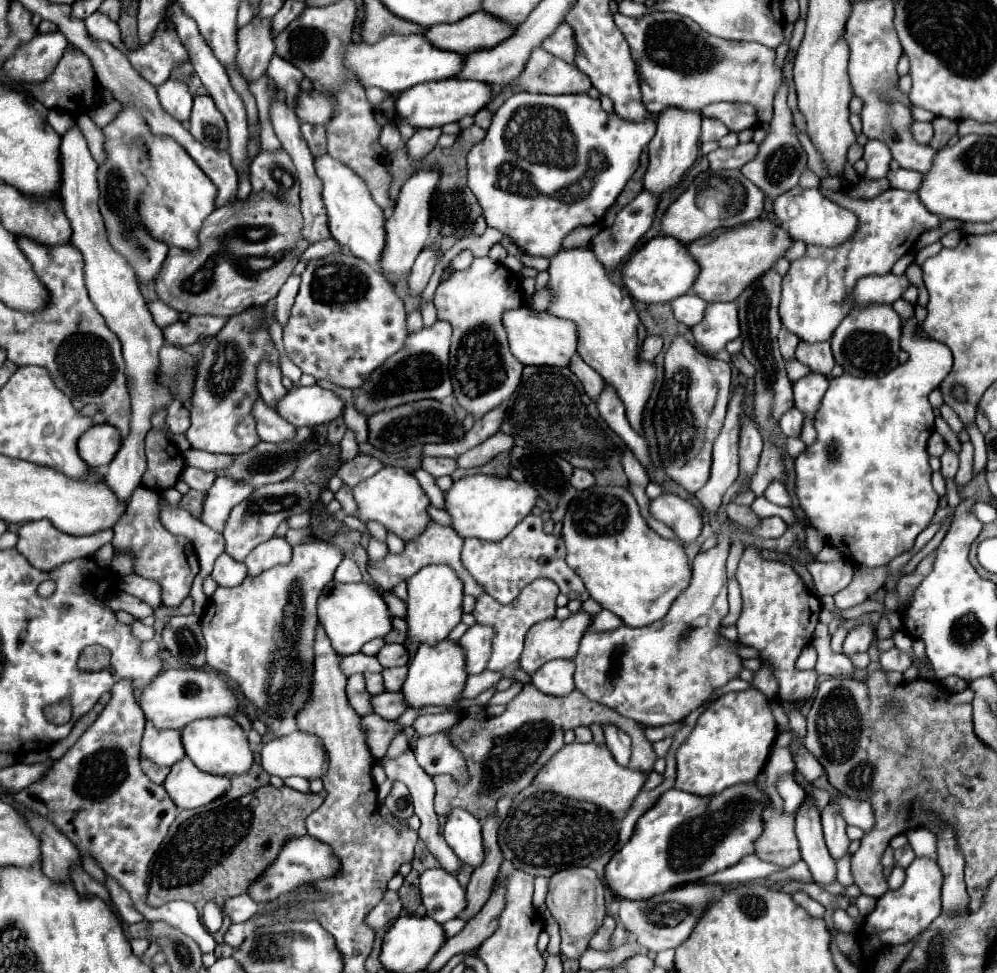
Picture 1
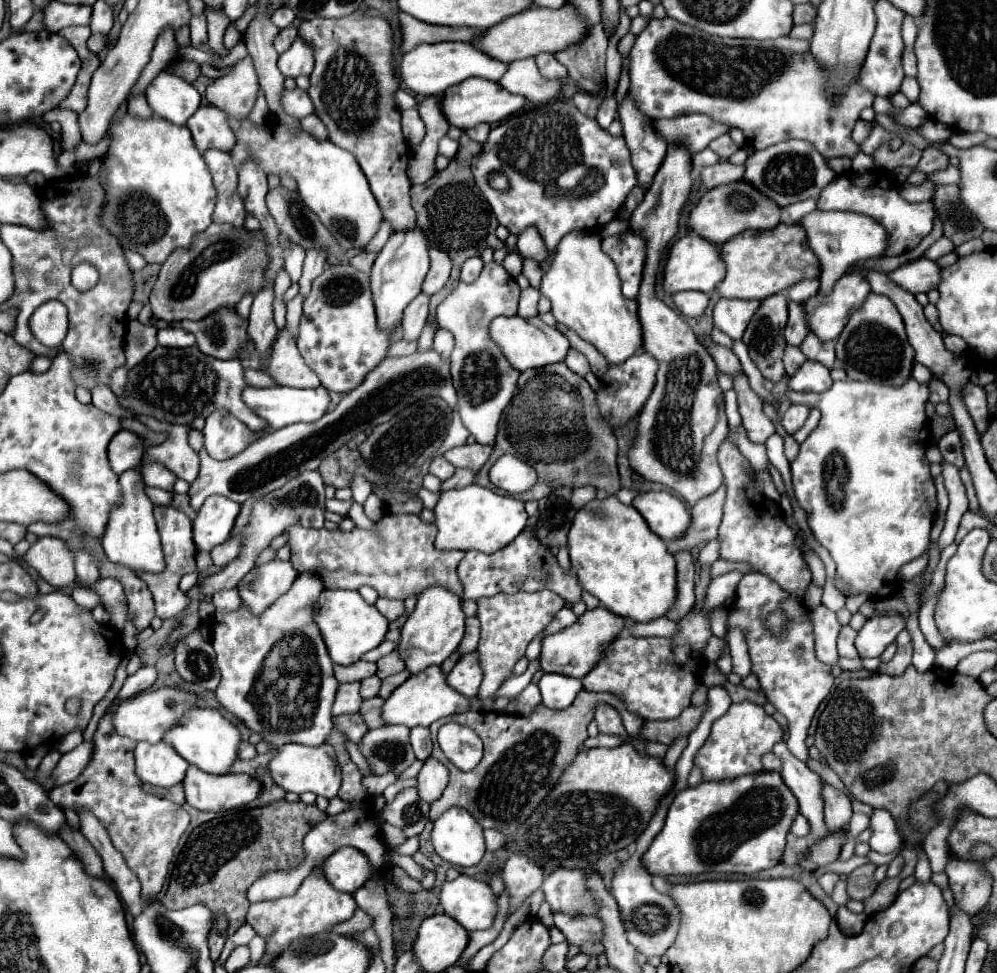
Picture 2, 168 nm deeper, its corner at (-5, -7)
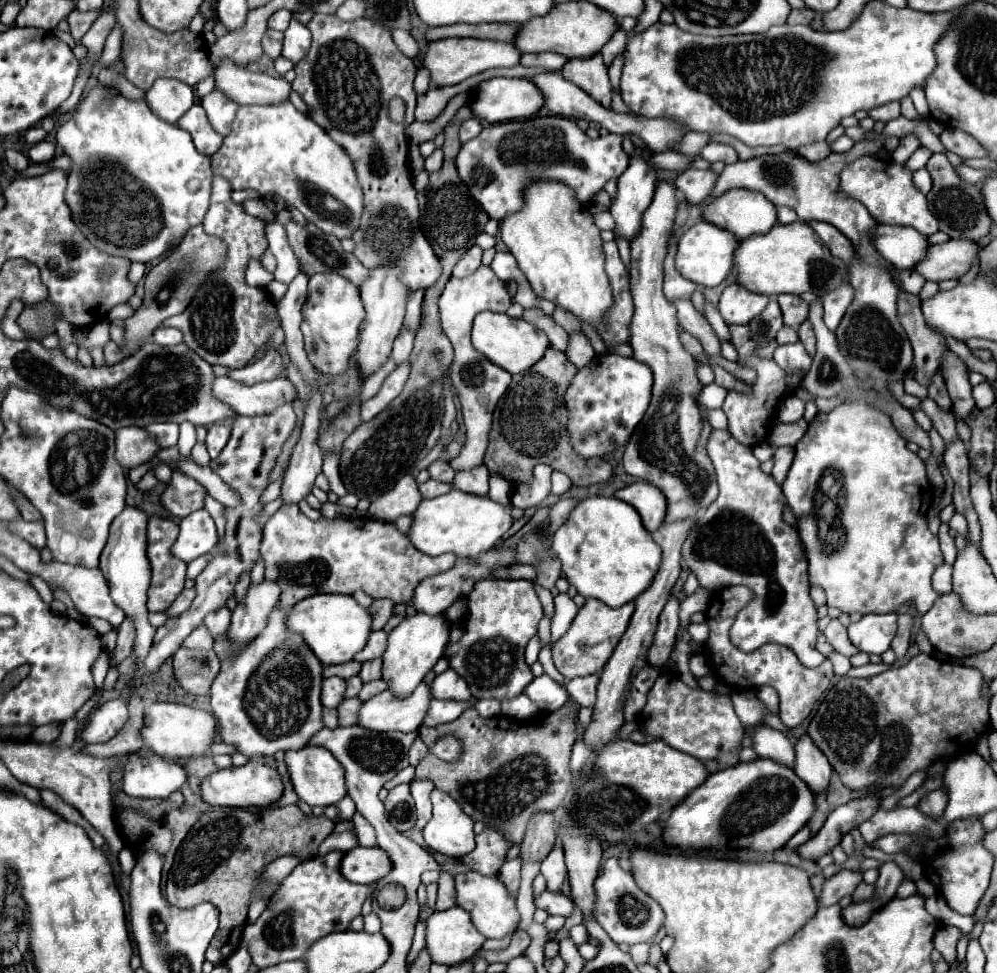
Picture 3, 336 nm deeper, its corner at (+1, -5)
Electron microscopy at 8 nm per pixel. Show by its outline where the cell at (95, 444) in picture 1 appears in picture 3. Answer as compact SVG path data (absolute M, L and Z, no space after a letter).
M143 427L119 429L119 431L115 431L115 435L117 435L115 457L127 469L151 461L157 455L157 451L161 449L157 439L151 433L147 433Z

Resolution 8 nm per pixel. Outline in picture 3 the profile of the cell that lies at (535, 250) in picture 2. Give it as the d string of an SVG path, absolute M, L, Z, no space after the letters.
M531 181L523 189L523 207L499 221L501 241L509 247L519 263L519 269L529 279L537 297L553 301L557 307L581 317L585 323L593 325L601 319L601 313L613 303L609 281L605 277L605 255L603 241L599 237L599 227L593 223L593 215L561 181Z

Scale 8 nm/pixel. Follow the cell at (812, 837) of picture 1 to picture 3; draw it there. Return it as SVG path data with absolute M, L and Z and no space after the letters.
M757 725L753 729L751 743L753 743L751 747L759 757L769 757L769 759L781 761L783 765L793 767L793 745L785 733L769 725Z

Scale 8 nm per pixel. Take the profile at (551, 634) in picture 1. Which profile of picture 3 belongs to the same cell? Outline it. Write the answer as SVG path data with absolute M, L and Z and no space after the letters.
M587 599L587 603L579 609L577 617L573 619L569 631L553 645L553 663L559 669L559 673L567 681L573 677L599 673L603 669L603 665L609 661L609 657L613 655L621 635L625 633L627 625L629 625L633 611L635 611L635 603L623 605L619 609L611 609L603 601Z

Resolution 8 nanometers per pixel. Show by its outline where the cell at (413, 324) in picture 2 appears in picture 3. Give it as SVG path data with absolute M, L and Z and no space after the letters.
M403 329L403 335L399 335L399 337L395 339L391 357L393 357L393 361L395 361L397 365L401 365L401 363L405 363L405 361L409 359L409 353L411 353L411 349L413 349L413 339L415 339L415 335L409 333L407 329Z

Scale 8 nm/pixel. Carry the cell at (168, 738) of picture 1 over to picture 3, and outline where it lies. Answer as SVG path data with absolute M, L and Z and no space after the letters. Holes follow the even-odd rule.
M139 749L129 765L125 767L125 773L123 773L123 791L129 795L129 797L143 797L143 799L165 799L169 797L173 791L177 791L183 783L185 783L187 775L185 775L185 769L179 767L179 765L173 765L169 763L169 759L161 757L161 755L155 755L155 753L149 753L149 749ZM141 757L147 757L149 763L147 765L141 765Z

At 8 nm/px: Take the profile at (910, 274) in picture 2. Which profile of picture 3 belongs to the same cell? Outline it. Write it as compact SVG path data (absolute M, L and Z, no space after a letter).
M949 239L947 243L933 245L921 261L921 265L915 267L917 273L921 273L927 281L945 281L945 279L959 279L963 277L975 259L979 257L981 245L975 241L965 239Z

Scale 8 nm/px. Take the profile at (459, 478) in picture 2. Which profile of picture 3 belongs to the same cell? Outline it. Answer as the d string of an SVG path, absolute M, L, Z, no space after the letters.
M425 481L419 485L419 491L423 495L423 499L433 499L433 497L439 497L443 493L449 493L451 491L451 485L445 485L445 483L439 483L439 481Z

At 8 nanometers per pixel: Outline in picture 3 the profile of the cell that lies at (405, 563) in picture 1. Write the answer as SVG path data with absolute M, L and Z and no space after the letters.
M295 503L283 505L277 513L273 513L263 529L263 543L261 543L261 557L265 563L265 579L275 581L281 587L279 607L289 609L297 601L315 595L315 593L343 593L351 595L355 591L365 591L373 599L387 597L395 603L409 603L413 599L415 587L425 579L439 573L449 571L457 557L453 553L441 557L429 557L417 549L413 549L407 535L399 533L393 523L387 521L373 521L369 517L339 517L339 519L325 519L319 517L317 521L307 519Z

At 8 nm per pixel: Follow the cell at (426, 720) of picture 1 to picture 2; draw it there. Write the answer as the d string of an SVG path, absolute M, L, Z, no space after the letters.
M413 727L413 729L411 729L411 745L413 745L415 755L417 755L421 761L425 761L427 755L429 755L429 747L431 747L429 729L425 729L425 727Z

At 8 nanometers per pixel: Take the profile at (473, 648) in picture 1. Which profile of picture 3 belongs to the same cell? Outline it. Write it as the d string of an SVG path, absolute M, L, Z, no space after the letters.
M447 669L441 675L437 675L435 681L431 683L431 697L433 699L469 701L471 693L469 693L469 687L465 685L465 681L461 681L461 677L457 677L457 673Z

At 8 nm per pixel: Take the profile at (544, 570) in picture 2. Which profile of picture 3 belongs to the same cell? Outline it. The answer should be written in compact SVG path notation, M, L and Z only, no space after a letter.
M499 549L499 551L487 551L483 555L479 555L479 561L481 565L469 565L467 559L459 559L457 565L449 571L449 573L441 573L441 575L435 575L435 577L427 577L423 579L417 589L415 589L415 597L413 597L413 607L419 611L419 613L427 613L427 615L439 615L443 613L457 597L461 595L467 595L473 585L477 583L477 579L485 579L485 577L491 577L489 575L489 567L491 565L501 565L501 567L509 567L513 565L513 561L509 561L509 557L513 557L513 553L509 553L509 549Z

